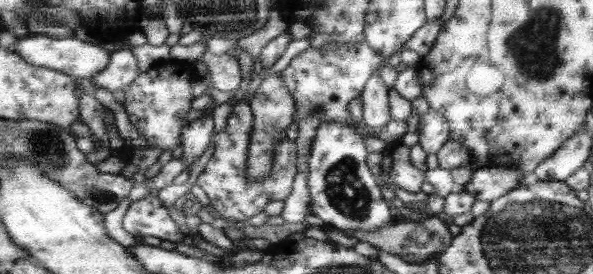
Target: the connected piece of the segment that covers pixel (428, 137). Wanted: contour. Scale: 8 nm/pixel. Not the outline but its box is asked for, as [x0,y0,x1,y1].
[419,109,452,154]

